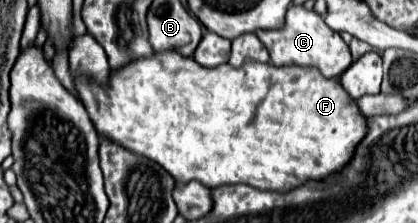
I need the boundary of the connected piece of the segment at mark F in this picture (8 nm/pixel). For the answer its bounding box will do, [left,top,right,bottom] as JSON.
[74,53,366,193]

